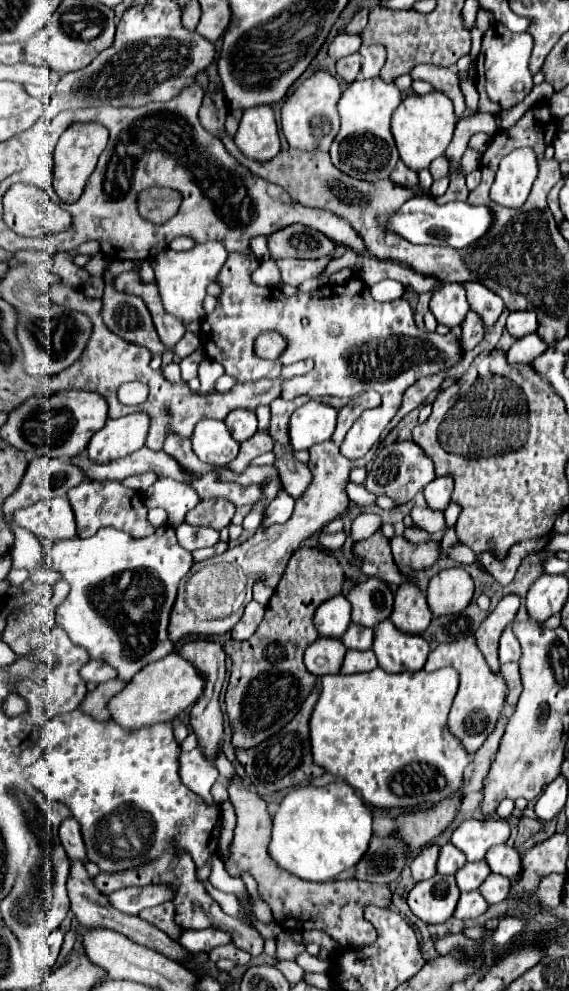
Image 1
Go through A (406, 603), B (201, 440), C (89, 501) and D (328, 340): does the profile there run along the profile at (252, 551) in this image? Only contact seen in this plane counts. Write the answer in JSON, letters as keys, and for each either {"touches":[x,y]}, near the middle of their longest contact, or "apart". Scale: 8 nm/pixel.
{"A":"apart","B":"apart","C":"apart","D":{"touches":[354,422]}}

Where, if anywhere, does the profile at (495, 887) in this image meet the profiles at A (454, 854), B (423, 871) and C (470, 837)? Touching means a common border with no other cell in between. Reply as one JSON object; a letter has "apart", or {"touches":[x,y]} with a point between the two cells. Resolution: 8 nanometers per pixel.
{"A":"apart","B":"apart","C":"apart"}

